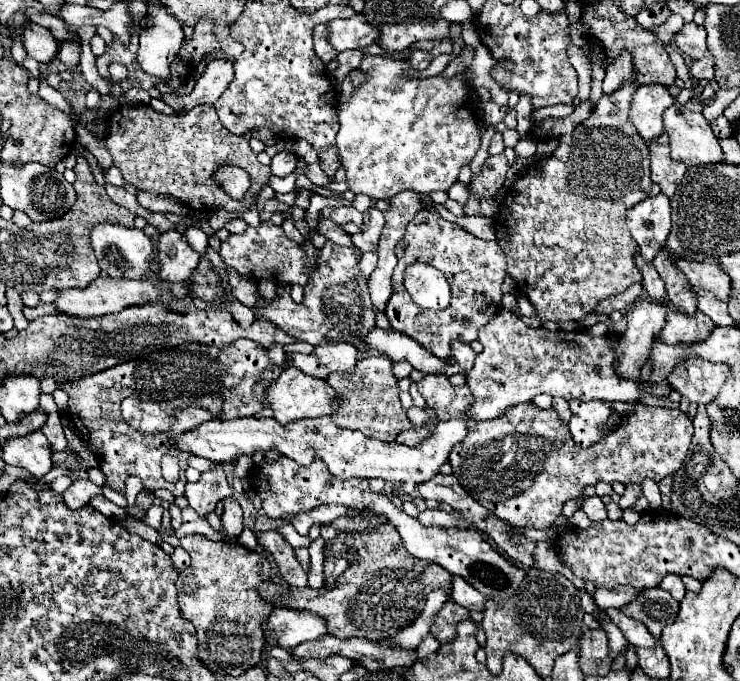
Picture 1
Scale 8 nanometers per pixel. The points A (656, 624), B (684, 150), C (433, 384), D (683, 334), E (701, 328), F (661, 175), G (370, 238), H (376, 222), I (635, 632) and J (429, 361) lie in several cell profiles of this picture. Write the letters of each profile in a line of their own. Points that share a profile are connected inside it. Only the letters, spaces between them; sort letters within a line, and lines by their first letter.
A
B
C
D E
F
G H
I
J

